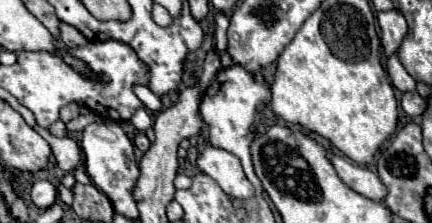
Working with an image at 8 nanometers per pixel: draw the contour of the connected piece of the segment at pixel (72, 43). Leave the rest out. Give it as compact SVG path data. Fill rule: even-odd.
M61 23L59 25L59 39L63 41L63 45L65 47L83 47L85 43L87 43L87 39L75 29L75 27L71 27L71 25L67 25L67 23Z

